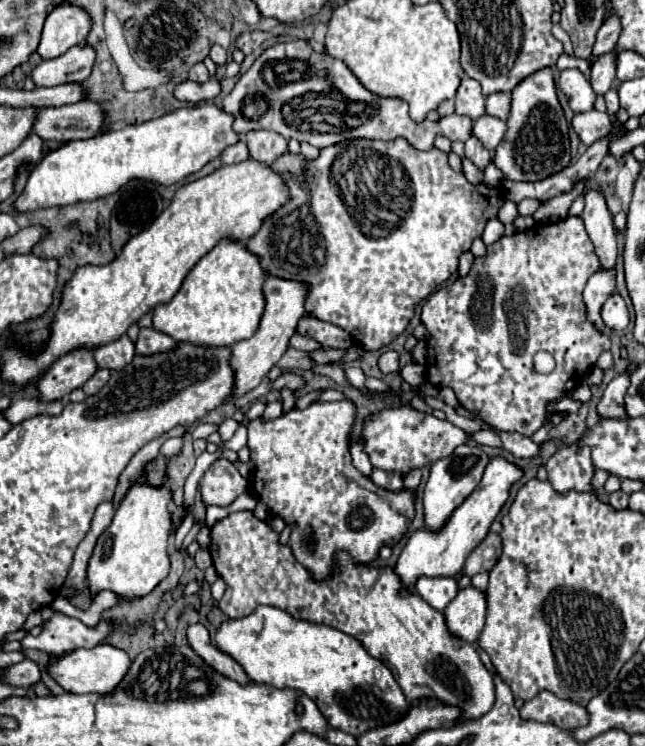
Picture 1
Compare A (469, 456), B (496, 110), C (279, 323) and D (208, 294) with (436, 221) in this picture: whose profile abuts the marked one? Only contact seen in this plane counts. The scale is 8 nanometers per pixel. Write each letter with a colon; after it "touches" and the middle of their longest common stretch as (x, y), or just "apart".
A: apart
B: apart
C: touches (296, 280)
D: touches (258, 256)

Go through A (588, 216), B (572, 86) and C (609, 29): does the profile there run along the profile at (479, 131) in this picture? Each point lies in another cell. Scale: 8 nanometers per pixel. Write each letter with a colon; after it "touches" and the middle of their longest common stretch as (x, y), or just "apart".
A: apart
B: apart
C: apart

